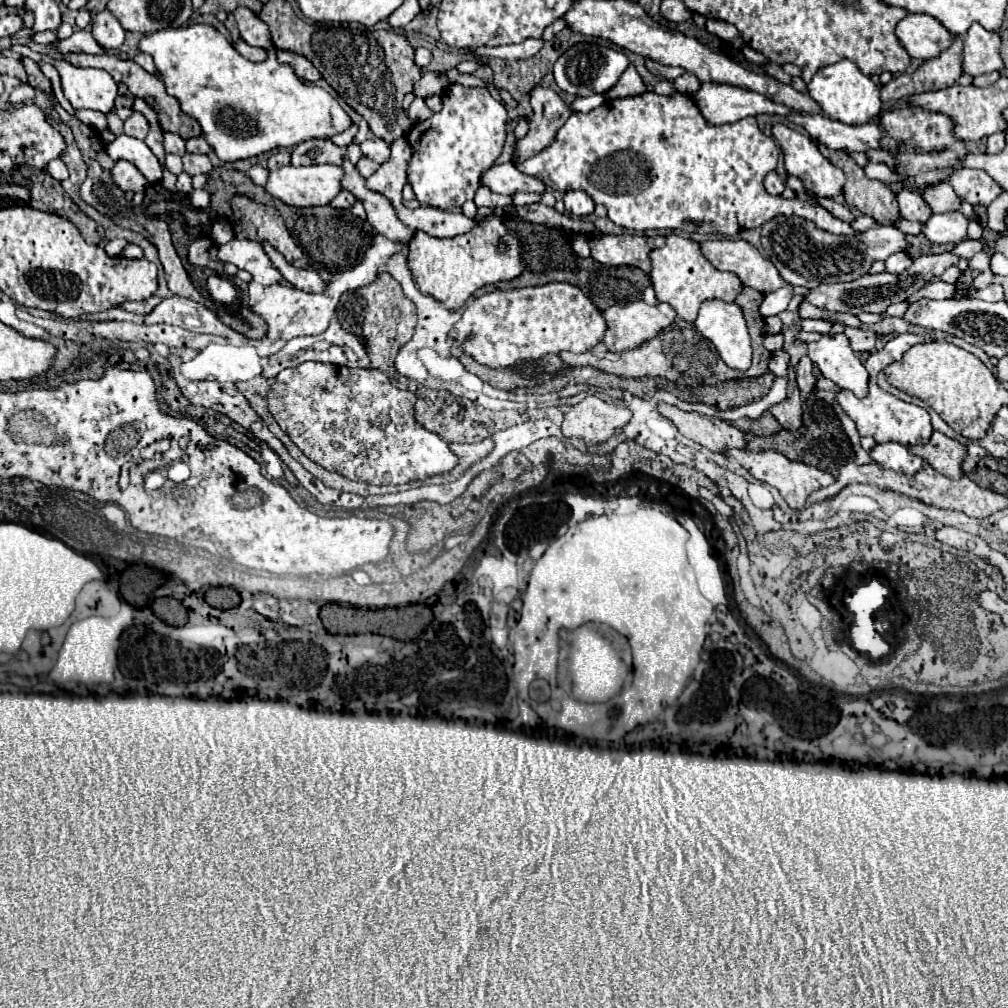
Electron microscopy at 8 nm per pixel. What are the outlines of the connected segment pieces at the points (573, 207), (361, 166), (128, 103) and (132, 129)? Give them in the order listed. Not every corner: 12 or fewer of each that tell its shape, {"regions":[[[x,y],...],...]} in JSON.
{"regions":[[[582,190],[564,194],[566,212],[584,218],[594,212],[592,198]],[[362,156],[356,164],[360,176],[370,178],[378,164]],[[125,84],[118,85],[116,108],[132,109],[133,94]],[[140,112],[124,122],[126,136],[146,138],[149,123]]]}

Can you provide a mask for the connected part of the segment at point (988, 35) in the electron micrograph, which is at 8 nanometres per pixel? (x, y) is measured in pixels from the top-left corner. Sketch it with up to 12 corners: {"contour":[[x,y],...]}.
{"contour":[[974,24],[964,36],[964,72],[1002,70],[1002,40]]}

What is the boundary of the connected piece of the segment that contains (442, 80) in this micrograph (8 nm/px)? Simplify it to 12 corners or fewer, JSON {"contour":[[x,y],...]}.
{"contour":[[424,72],[412,92],[442,94],[448,86],[444,72]]}

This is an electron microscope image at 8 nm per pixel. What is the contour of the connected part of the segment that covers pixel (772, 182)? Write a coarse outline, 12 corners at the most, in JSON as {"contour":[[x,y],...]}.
{"contour":[[768,172],[764,188],[768,194],[780,196],[784,182],[776,172]]}

